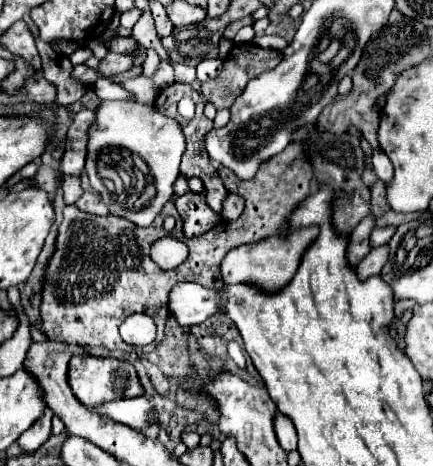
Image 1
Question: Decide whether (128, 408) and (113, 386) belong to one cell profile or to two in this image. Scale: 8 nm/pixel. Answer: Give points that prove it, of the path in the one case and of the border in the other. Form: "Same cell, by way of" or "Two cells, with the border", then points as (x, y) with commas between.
Two cells, with the border (89, 408), (99, 408), (100, 405), (108, 404), (110, 401), (117, 401), (125, 398), (144, 396)

